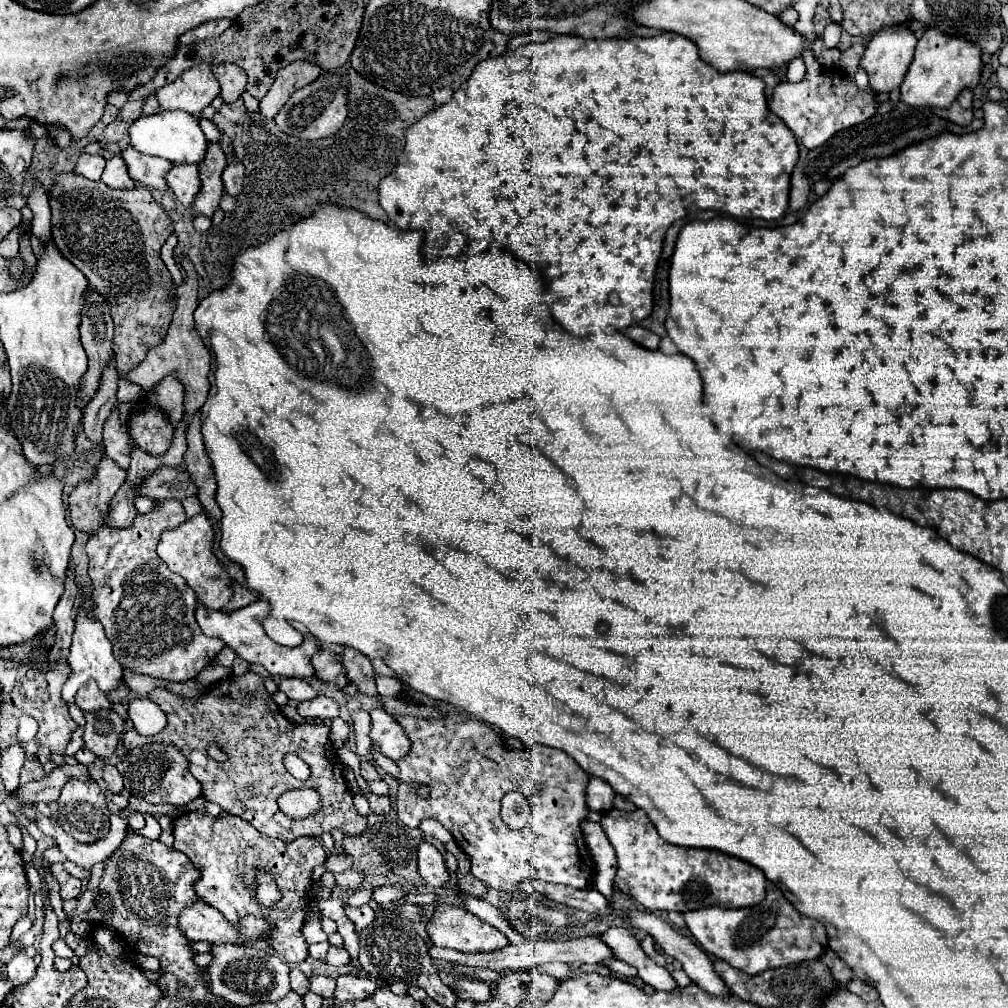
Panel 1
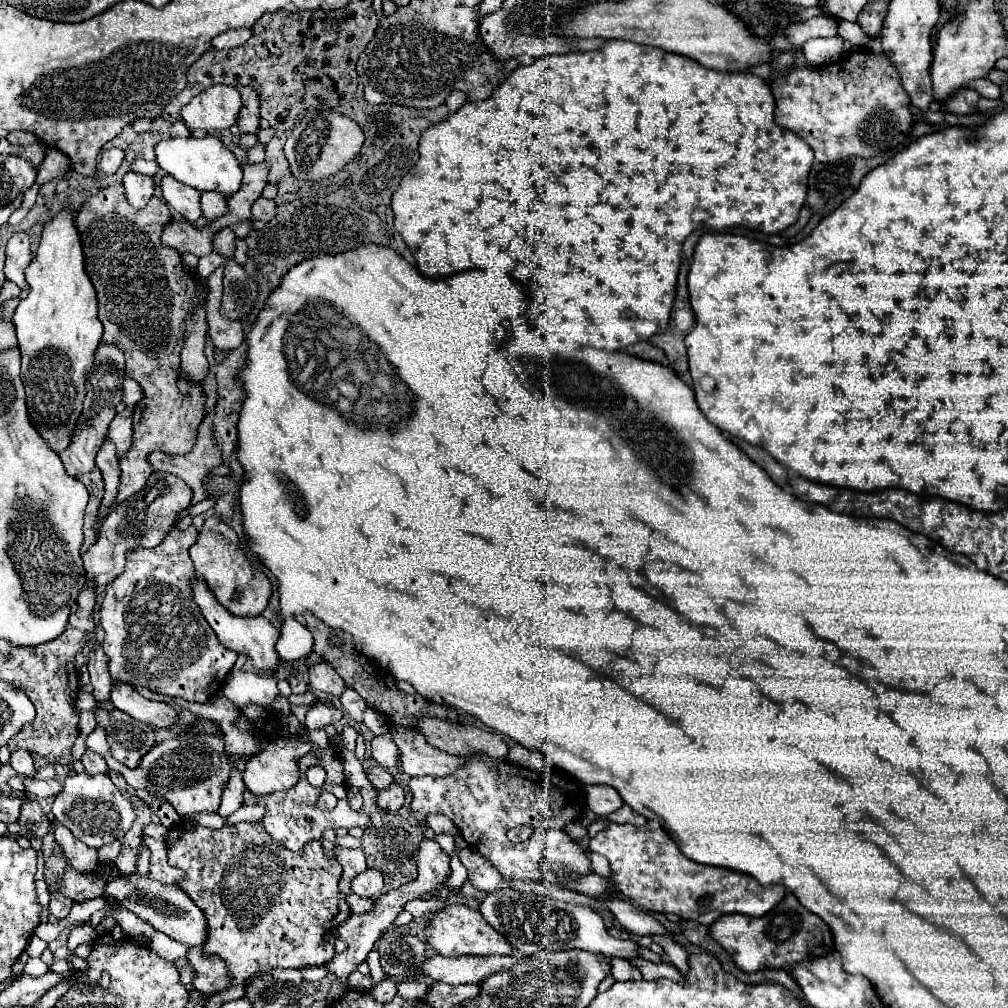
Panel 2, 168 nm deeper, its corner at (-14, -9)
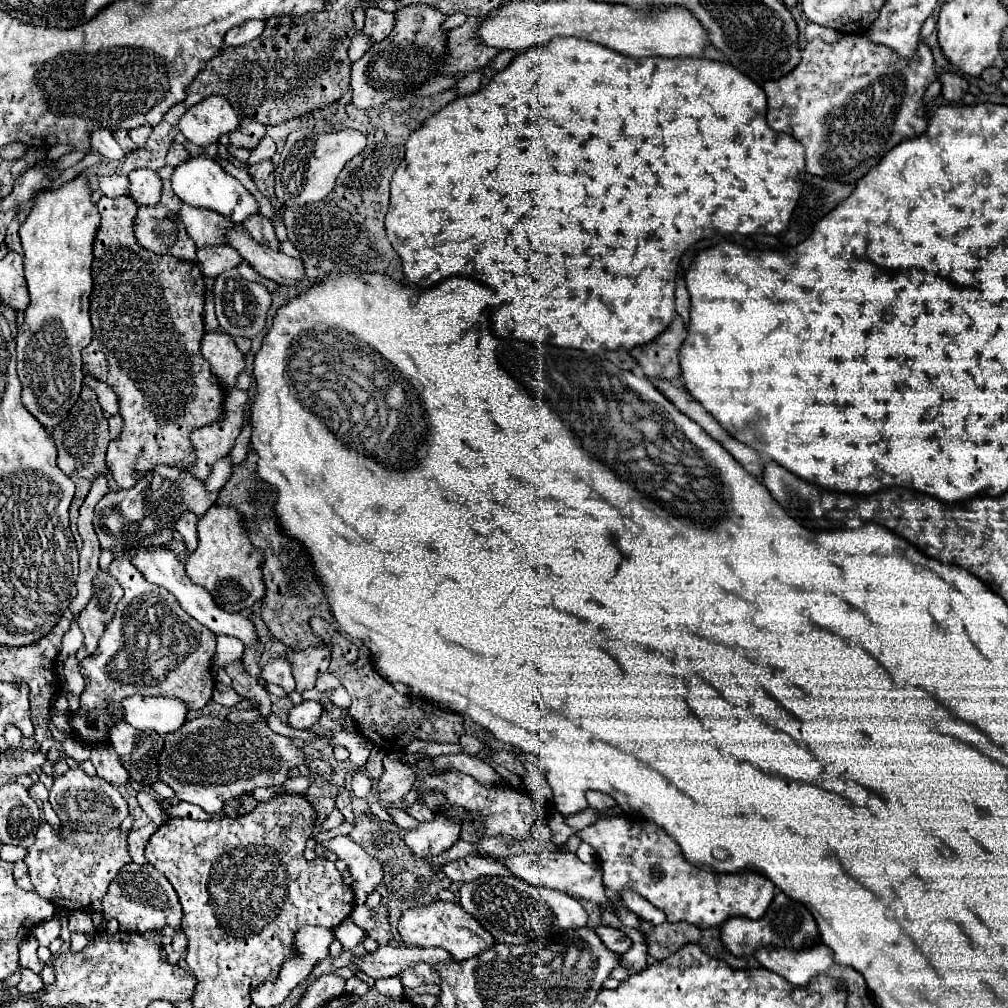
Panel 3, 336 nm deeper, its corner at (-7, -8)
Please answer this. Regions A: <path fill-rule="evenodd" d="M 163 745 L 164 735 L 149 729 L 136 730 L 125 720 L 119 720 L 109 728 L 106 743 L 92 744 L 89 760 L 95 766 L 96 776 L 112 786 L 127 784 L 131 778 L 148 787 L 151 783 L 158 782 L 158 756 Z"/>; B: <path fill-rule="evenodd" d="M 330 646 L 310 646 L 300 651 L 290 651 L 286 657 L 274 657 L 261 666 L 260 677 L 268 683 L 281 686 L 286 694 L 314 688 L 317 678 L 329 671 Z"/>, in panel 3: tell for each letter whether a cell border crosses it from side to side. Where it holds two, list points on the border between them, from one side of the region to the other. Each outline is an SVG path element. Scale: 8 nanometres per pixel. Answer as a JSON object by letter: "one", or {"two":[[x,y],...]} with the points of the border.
{"A":{"two":[[105,743],[114,751],[130,777]]},"B":{"two":[[286,656],[292,666],[292,675],[296,689]]}}

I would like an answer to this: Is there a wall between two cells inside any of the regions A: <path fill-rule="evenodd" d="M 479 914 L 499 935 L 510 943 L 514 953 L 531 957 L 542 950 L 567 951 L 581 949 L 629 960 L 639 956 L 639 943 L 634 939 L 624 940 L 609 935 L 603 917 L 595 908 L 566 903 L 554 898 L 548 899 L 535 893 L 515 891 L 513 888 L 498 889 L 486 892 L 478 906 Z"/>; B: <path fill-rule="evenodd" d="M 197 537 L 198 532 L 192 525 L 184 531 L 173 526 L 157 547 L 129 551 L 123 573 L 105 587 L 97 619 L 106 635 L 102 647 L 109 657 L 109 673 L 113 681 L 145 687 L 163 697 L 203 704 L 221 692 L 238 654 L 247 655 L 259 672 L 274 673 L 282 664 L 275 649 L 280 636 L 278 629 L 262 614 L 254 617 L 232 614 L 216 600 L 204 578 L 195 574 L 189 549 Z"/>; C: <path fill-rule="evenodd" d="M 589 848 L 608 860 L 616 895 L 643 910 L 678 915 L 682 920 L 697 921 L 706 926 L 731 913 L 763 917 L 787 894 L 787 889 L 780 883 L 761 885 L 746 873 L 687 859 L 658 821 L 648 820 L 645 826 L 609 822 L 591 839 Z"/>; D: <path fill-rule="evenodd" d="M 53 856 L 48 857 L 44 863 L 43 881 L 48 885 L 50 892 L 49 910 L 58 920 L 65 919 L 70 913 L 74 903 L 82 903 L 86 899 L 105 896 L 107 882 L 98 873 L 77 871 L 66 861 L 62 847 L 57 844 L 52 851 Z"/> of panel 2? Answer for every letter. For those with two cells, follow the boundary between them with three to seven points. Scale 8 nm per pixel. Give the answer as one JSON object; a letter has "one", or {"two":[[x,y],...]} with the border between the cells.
{"A":"one","B":{"two":[[195,574],[189,581],[192,600],[217,640],[238,653]]},"C":"one","D":{"two":[[51,892],[58,889],[74,902]]}}

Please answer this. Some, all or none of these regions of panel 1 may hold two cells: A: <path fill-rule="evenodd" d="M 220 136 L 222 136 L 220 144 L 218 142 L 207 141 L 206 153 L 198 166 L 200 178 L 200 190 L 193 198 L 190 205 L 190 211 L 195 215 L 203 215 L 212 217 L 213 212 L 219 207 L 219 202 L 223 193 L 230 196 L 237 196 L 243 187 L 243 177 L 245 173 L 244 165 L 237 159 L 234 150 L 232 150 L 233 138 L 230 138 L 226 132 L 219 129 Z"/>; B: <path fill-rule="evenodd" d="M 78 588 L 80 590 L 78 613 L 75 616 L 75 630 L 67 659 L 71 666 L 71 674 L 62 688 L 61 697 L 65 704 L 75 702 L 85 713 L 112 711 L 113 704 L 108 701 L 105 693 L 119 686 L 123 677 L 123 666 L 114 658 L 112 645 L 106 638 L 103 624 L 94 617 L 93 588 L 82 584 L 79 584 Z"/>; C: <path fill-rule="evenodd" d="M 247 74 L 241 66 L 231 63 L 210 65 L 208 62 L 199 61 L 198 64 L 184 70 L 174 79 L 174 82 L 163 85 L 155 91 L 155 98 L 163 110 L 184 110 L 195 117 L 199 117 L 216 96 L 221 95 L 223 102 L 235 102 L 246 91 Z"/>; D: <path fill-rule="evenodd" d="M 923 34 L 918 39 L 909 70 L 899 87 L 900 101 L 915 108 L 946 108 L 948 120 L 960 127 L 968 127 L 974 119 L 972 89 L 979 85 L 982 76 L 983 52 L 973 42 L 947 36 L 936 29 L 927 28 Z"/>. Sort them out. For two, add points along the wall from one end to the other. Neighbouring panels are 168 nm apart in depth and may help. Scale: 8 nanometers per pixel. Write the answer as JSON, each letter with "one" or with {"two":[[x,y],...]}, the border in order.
{"A":{"two":[[220,143],[226,159],[225,167],[220,174],[224,192]]},"B":{"two":[[104,693],[91,680],[74,694],[75,701]]},"C":{"two":[[214,66],[212,71],[221,94]]},"D":{"two":[[971,89],[966,87],[947,108]]}}

